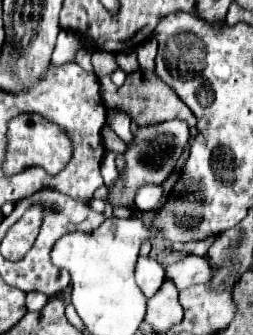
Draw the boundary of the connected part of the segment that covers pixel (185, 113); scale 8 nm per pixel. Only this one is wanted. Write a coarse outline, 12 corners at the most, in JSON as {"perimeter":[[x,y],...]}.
{"perimeter":[[138,69],[116,87],[100,77],[108,109],[138,127],[192,111],[154,71]]}

